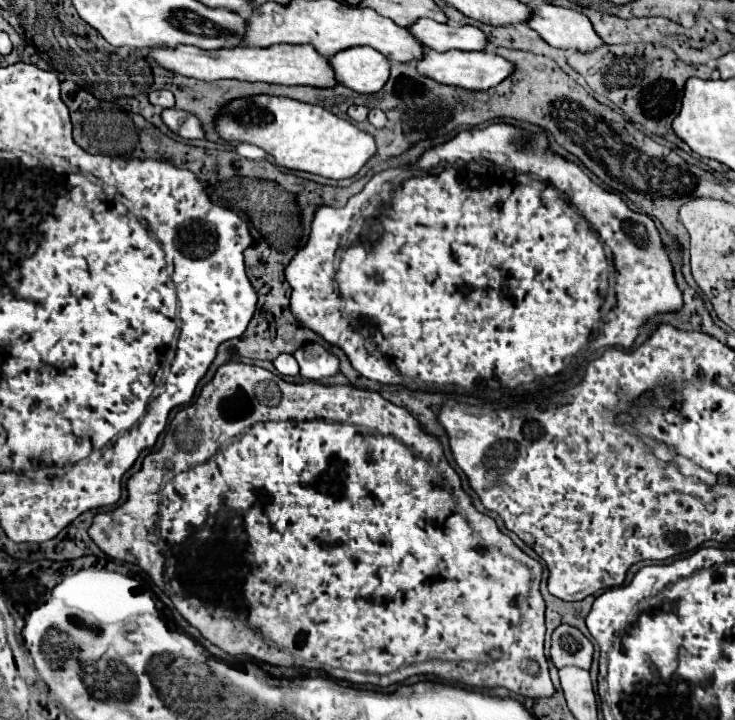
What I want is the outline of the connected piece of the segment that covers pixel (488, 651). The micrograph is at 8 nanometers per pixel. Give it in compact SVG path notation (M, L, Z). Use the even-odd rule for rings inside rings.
M224 363L218 367L214 381L204 385L198 399L194 403L182 407L176 413L176 417L172 419L172 423L166 431L162 449L158 453L154 453L154 451L148 453L144 457L142 469L128 479L128 501L112 511L98 513L94 517L94 523L88 529L88 533L90 533L92 541L108 557L138 565L142 571L146 571L148 577L172 599L178 613L192 627L196 627L206 641L210 641L212 645L216 645L218 649L222 649L228 655L246 655L246 657L252 657L260 663L288 667L288 669L296 667L296 669L306 669L306 671L326 671L330 667L330 669L376 673L376 675L390 675L396 669L400 669L402 665L424 663L424 661L434 659L434 661L446 663L446 673L444 673L444 675L448 675L446 681L456 681L466 687L478 687L478 689L506 687L506 689L514 691L516 695L524 695L524 697L532 699L552 697L554 685L550 681L548 659L544 655L544 631L546 631L546 627L544 627L544 599L538 589L540 579L542 579L542 565L538 561L534 561L532 557L528 557L518 545L514 545L514 541L498 529L496 521L490 515L476 511L472 497L466 491L462 497L458 497L458 491L464 491L460 485L460 477L448 465L440 439L426 433L414 415L410 415L404 407L398 407L398 405L386 401L380 393L356 389L350 385L326 387L320 382L311 380L298 384L287 383L282 381L278 375L274 375L262 367L254 367L254 365L246 365L246 363ZM366 411L374 411L374 429L372 431L370 431L370 427L360 429L360 425L368 423ZM228 501L244 501L244 505L240 507L242 513L238 507L234 509L234 513L228 513Z

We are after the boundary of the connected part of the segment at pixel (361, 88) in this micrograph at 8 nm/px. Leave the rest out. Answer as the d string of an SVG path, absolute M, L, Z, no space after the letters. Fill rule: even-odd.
M350 47L328 59L336 81L358 93L376 93L388 81L388 59L370 47Z

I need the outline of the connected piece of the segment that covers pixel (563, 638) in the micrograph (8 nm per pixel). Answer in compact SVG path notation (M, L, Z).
M560 625L554 629L550 655L552 655L552 663L558 669L568 667L568 665L590 669L592 653L594 653L592 643L576 627Z

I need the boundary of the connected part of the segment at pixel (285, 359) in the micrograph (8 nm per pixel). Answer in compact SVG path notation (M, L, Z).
M288 353L278 355L278 357L274 359L274 367L278 369L280 375L286 375L286 377L298 375L298 361L296 361L292 355L288 355Z

